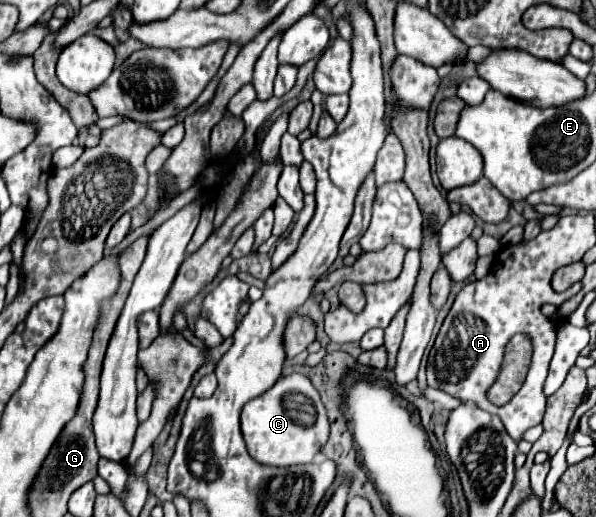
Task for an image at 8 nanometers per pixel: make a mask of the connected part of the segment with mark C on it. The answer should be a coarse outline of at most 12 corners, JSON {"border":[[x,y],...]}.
{"border":[[293,373],[241,411],[249,455],[307,465],[329,437],[311,381]]}

